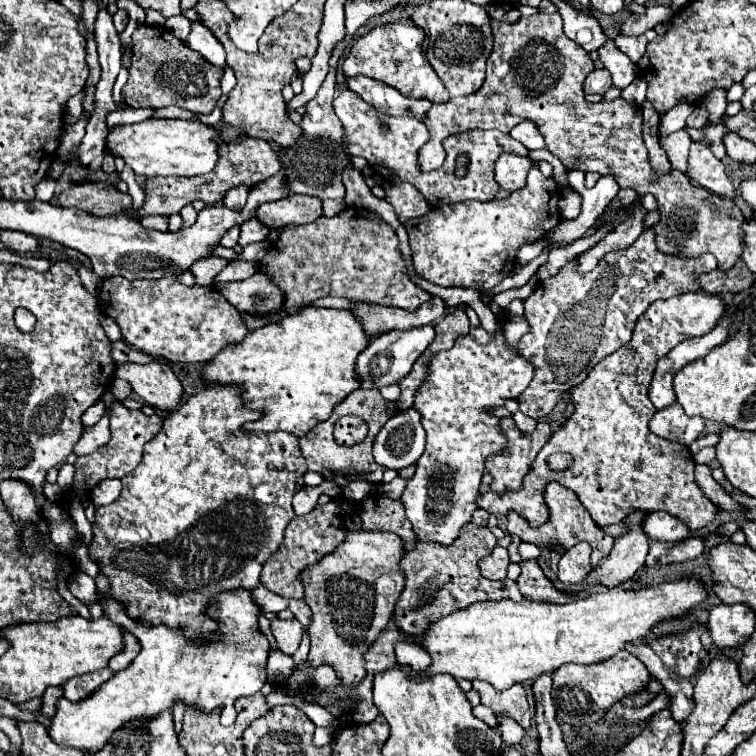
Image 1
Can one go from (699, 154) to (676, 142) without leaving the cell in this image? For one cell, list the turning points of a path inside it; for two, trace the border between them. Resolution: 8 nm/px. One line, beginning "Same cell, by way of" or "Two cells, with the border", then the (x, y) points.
Two cells, with the border (685, 174), (686, 170), (688, 170), (688, 156), (690, 153), (690, 146), (692, 145), (693, 141)

